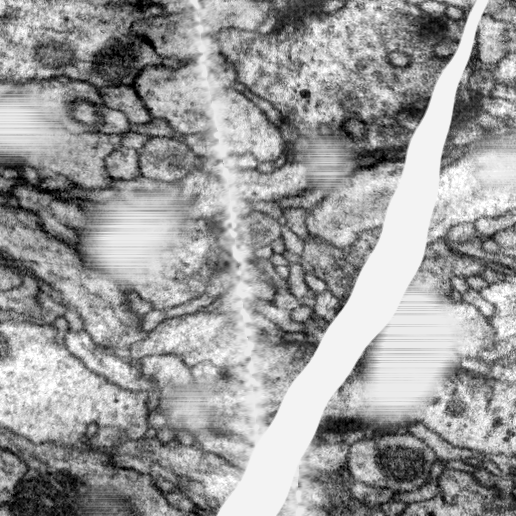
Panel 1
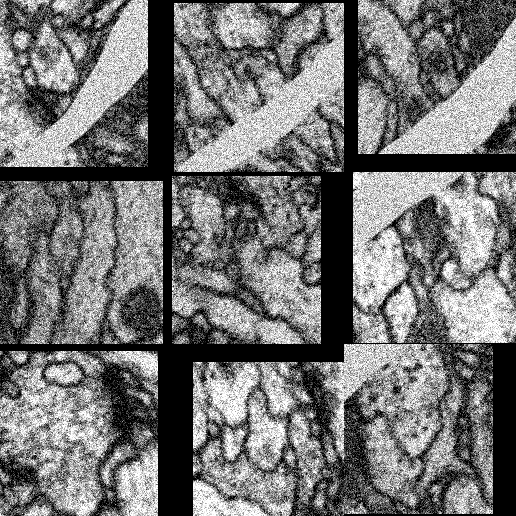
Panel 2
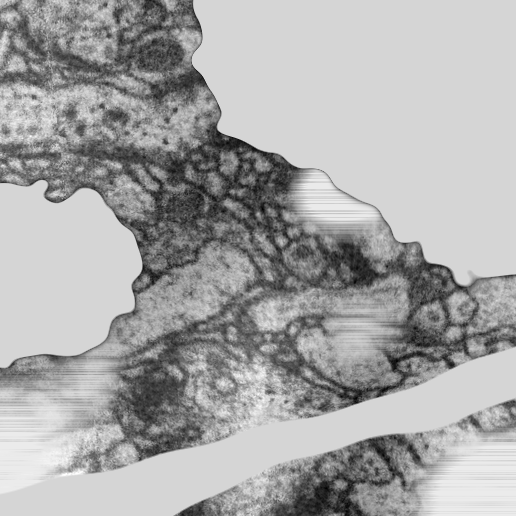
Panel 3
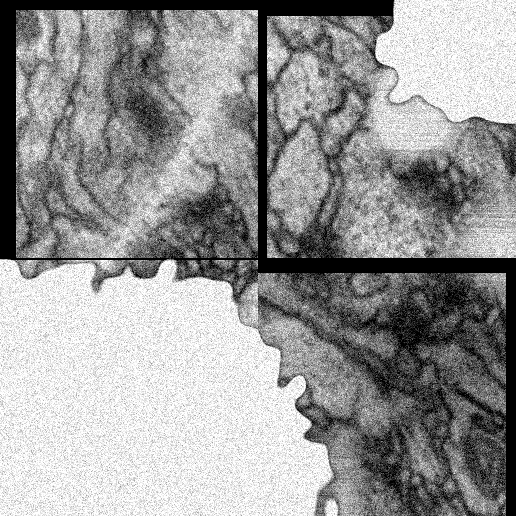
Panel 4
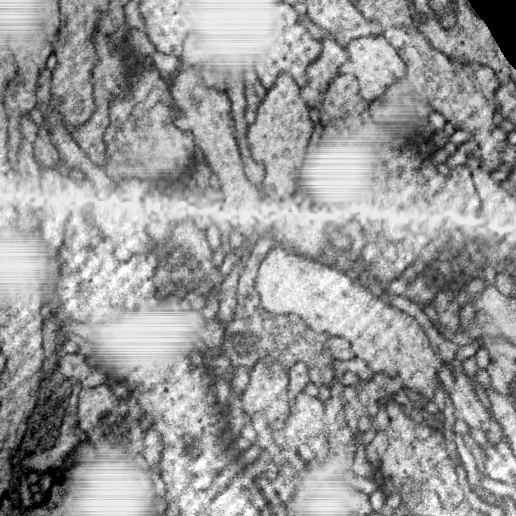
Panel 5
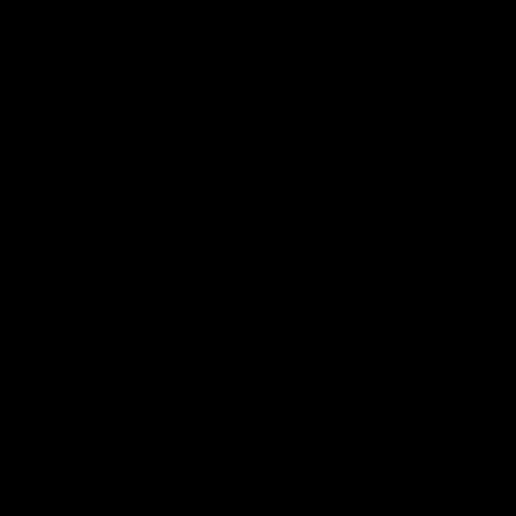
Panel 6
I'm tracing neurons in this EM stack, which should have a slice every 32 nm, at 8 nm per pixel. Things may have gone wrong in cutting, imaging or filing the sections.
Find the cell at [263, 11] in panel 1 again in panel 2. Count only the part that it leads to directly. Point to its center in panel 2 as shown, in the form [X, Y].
[244, 21]

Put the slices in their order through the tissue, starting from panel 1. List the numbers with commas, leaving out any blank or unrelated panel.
1, 3, 5, 4, 2

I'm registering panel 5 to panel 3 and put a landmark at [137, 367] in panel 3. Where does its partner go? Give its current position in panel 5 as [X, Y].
[424, 311]

